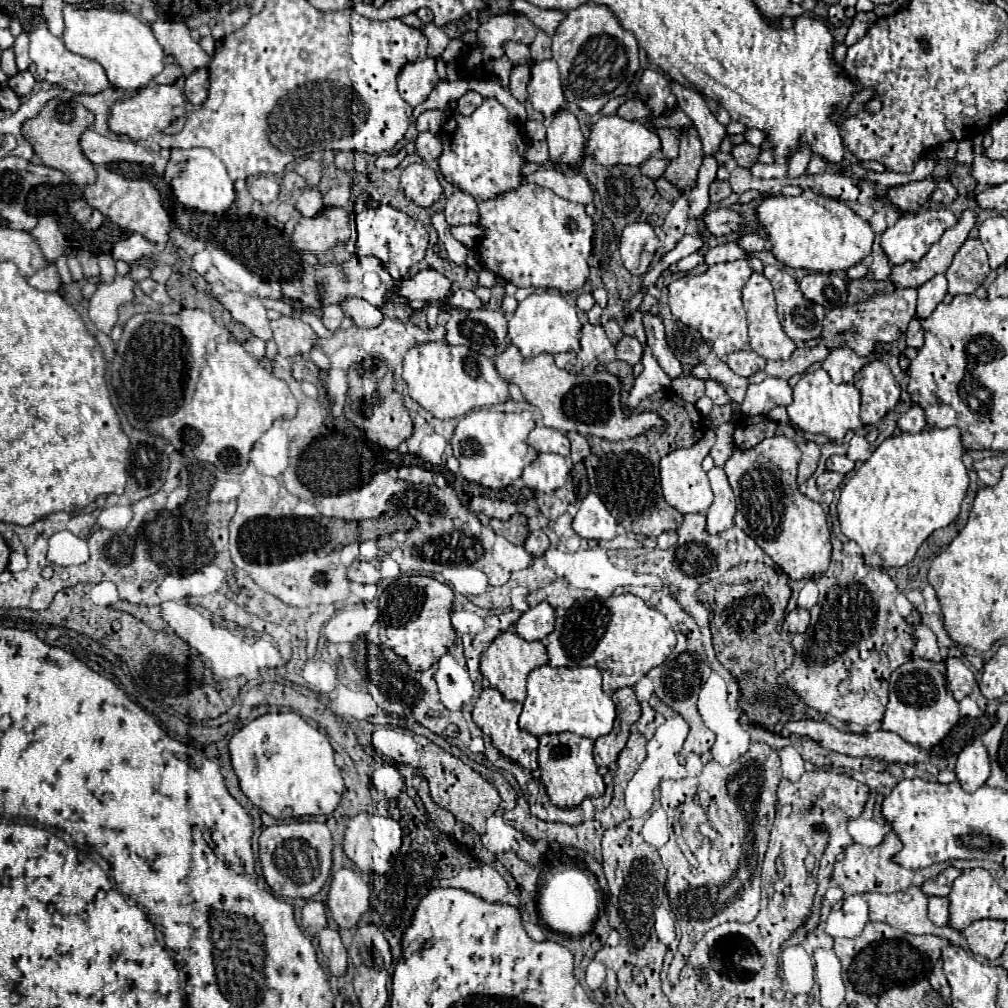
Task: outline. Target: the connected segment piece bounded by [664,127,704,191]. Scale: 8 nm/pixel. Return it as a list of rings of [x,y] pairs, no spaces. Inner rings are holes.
[[[694,127],[682,129],[680,135],[680,153],[674,161],[668,163],[668,169],[664,171],[664,177],[680,191],[688,191],[696,185],[698,169],[702,165],[702,143],[698,137],[698,131]]]

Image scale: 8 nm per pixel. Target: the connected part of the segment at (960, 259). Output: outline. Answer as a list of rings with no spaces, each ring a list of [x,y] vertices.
[[[968,237],[964,245],[954,253],[952,265],[944,273],[948,279],[948,293],[960,295],[960,293],[974,293],[990,273],[988,267],[988,255],[976,237]]]

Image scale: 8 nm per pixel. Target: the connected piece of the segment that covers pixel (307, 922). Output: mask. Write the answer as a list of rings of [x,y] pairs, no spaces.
[[[306,901],[302,907],[302,925],[308,935],[318,935],[326,927],[326,907],[320,901]]]

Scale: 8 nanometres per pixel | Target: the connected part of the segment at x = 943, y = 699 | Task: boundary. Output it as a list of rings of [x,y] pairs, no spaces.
[[[920,657],[900,665],[890,677],[890,701],[882,719],[882,729],[900,735],[904,741],[930,749],[940,743],[958,723],[958,703],[946,685],[946,661],[924,661]]]

